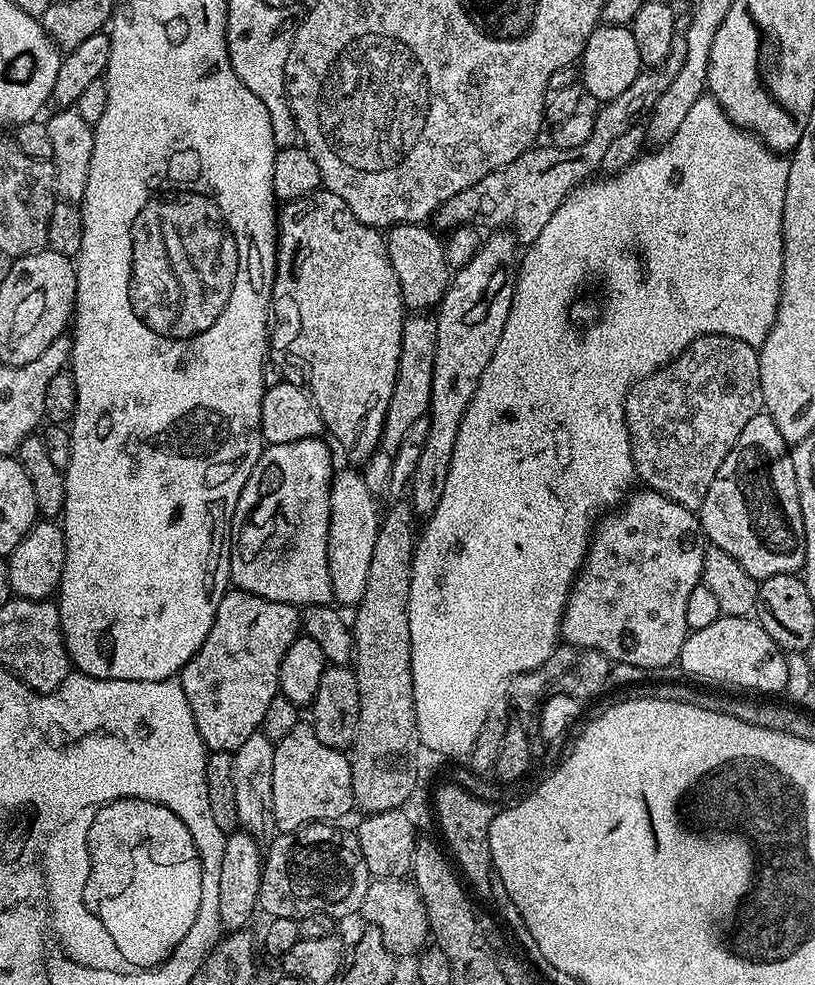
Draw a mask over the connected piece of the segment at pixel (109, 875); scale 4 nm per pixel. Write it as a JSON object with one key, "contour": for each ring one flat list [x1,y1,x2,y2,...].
{"contour":[[138,798,127,799,119,804,112,804,103,812,95,828,92,828,92,855,96,859,96,872,92,872,92,882,88,886,88,900,92,900,92,905,102,913,104,921,108,924,108,929,116,935,116,941,122,942,122,950,126,950,126,955,132,961,149,966,152,962,159,961,164,957,165,952,176,947,178,941,186,938,186,929,189,928,193,917,197,917,197,909,201,901,201,869,198,866,199,852,192,847,192,835,190,830,174,814,174,810,157,808,154,802,149,800,139,800]]}

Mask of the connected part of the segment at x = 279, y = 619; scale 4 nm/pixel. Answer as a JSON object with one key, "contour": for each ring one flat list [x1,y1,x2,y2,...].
{"contour":[[229,590,224,593,222,602,218,602,218,614,214,614,214,622,210,626,210,634,206,634,206,642,202,642,200,651,196,652,192,661,178,673,180,685,186,694,186,702,194,714,194,726,198,730,198,734,202,738,205,749,208,752,236,752,238,746,242,746,242,742,246,742,246,738,250,738,250,734,261,731,264,719,266,718,266,710,270,707,272,699,280,691,280,667,282,666,282,658,286,654,288,647,295,642,301,628,302,616,298,611,297,605,270,602,266,598,258,598,254,594,239,590]]}

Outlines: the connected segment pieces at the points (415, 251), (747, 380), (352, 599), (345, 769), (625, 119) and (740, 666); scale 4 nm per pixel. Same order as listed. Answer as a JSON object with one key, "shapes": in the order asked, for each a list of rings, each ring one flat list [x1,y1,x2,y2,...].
{"shapes":[[[424,222,418,224,395,224,393,228,387,229,386,232,390,262,394,266,394,274,398,274,398,286,404,299,405,309,408,310,428,310,431,304,432,307,439,305,450,283,450,269,447,255,444,252,445,245,442,243,441,237,436,237,435,234,437,235,437,233,431,227,428,229,428,226]],[[700,336,689,345,687,351,678,356,667,366,655,371,645,380,637,380,624,403,624,421,628,423,628,438,632,441,632,457,636,463,636,475,641,481,645,480,647,487,653,492,661,492,666,498,678,502,678,506,686,506,698,510,702,502,706,502,706,490,710,490,710,482,714,482,714,474,718,474,718,466,726,462,726,454,738,442,738,434,742,434,742,426,750,422,764,408,764,395,762,394,760,378,760,354,746,342,729,336]],[[352,468,337,471,330,490,330,530,328,531,328,569,332,583,332,599,337,605,359,604,366,594,366,578,370,574,370,558,380,529,381,509,376,509,377,497,366,486,363,475]],[[301,722,286,734,286,738,275,741,274,750,274,822,276,832,293,832,304,824,340,822,354,808,352,789,352,761,341,749,322,746,314,734,311,723]],[[678,30,670,38,670,54,666,54,663,64,658,70,642,70,618,98,601,103,600,113,593,115,594,130,590,130,590,138,582,142,582,146,573,148,557,148,533,146,514,162,486,174,482,182,474,182,466,190,454,194,439,210,434,213,437,229,451,230,464,225,472,225,479,230,508,230,514,233,521,245,530,246,542,234,546,222,554,218,554,210,562,206,564,199,572,189,581,187,591,181,600,172,602,157,609,146,626,130,641,123,652,111,654,102,662,98,663,92,670,87,670,82,678,78,682,66,686,62,686,34]],[[722,616,703,630,689,632,680,651,678,668,688,676,709,680,712,684,729,684,732,688,749,688,752,694,783,693,787,686,787,655,766,634,755,619,747,616]]]}

